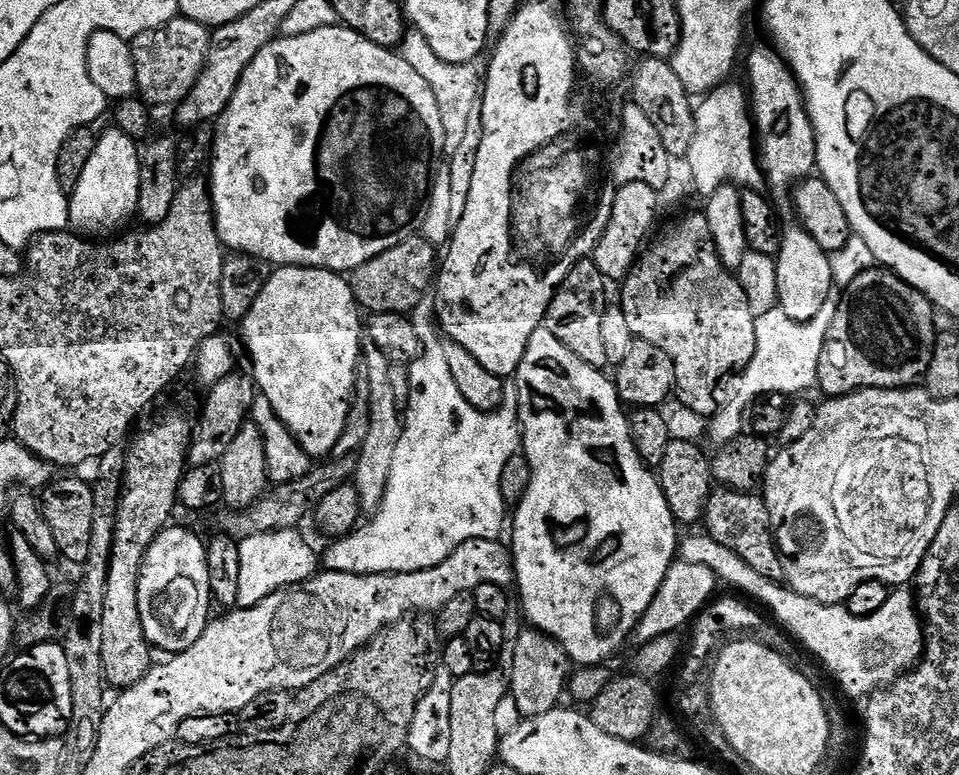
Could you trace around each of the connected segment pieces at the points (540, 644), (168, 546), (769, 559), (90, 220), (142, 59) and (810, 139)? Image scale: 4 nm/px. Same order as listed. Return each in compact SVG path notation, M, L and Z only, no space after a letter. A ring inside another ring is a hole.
M524 630L514 646L514 668L511 693L518 702L521 717L541 716L554 710L566 696L570 684L570 661L566 650L545 632Z
M165 528L148 548L138 582L138 614L148 643L167 654L185 652L202 638L210 623L208 611L211 608L214 608L214 601L205 541L200 541L188 528Z
M717 487L704 511L702 521L707 535L714 538L726 550L734 550L746 566L758 570L768 580L777 582L784 580L784 558L776 547L776 537L772 535L770 514L766 510L763 495L751 492L736 492L732 488Z
M115 126L99 133L94 154L90 154L90 162L86 162L86 170L82 170L82 178L78 178L78 186L70 194L68 218L73 233L85 238L108 238L115 228L136 216L140 158L137 141Z
M179 15L160 28L151 28L131 37L136 91L139 99L157 109L167 104L179 105L194 90L194 82L208 65L208 52L212 48L212 32L209 25L199 24ZM157 104L157 105L156 105Z
M765 46L749 54L746 84L750 89L751 119L758 133L759 167L767 180L767 187L772 190L791 189L817 171L816 135L808 117L808 109L804 107L800 83L784 59L771 47Z

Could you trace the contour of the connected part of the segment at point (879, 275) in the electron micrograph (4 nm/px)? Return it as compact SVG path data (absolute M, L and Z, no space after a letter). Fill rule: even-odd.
M873 266L843 289L840 309L829 326L816 384L825 397L849 396L864 388L911 388L923 381L936 349L937 309L891 270Z

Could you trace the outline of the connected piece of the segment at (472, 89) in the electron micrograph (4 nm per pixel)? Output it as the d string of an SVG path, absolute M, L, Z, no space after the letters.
M408 28L404 31L403 42L400 47L403 59L413 67L422 78L426 79L434 98L438 105L438 112L442 119L443 128L443 150L444 156L454 155L466 135L467 119L470 118L472 109L476 108L480 102L482 92L482 76L471 64L454 64L442 62L430 47L426 38L416 28Z

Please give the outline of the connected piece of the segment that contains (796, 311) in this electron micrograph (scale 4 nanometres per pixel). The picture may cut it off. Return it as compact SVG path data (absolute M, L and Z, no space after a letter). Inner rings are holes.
M793 226L792 229L783 233L780 242L780 254L775 257L776 272L777 272L777 294L779 296L778 307L793 319L794 322L806 323L808 320L814 319L823 306L826 300L834 291L834 281L831 272L831 262L829 253L822 250L822 246L818 246L818 242L814 242L814 238L810 238L810 234L806 234L803 228Z

